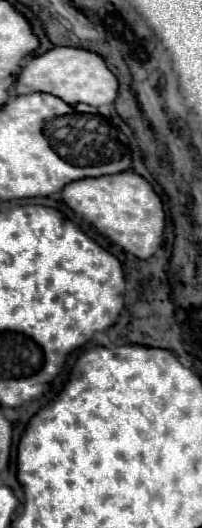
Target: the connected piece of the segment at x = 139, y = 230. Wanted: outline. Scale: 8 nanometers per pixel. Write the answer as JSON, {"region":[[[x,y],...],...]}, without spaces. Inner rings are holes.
{"region":[[[133,171],[115,173],[111,177],[89,177],[83,181],[73,181],[61,191],[61,201],[85,221],[89,221],[101,235],[139,259],[151,257],[163,243],[165,215],[161,199],[153,187]]]}

